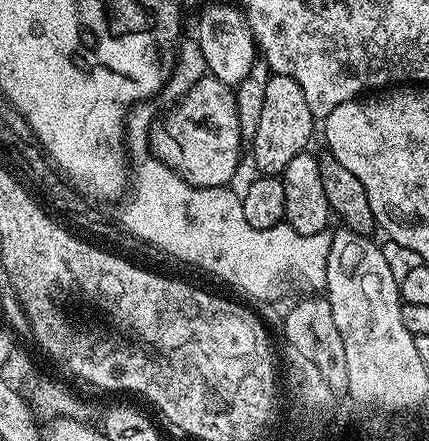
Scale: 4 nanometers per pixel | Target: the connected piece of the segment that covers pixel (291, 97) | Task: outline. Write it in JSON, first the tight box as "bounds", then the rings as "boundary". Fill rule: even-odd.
{"bounds":[251,74,314,176],"boundary":[[[270,74],[263,113],[259,116],[259,129],[255,129],[255,137],[251,141],[253,163],[258,167],[258,172],[261,175],[281,176],[287,164],[310,146],[313,126],[314,117],[311,109],[307,109],[307,97],[303,97],[303,89],[299,89],[299,84],[286,75]]]}

